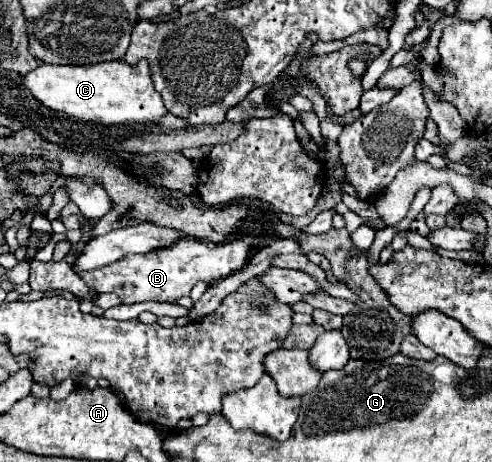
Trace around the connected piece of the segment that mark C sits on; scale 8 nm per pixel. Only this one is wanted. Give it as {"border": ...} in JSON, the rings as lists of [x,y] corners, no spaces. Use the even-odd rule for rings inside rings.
{"border":[[[123,59],[95,65],[39,65],[23,75],[23,83],[33,97],[53,111],[63,111],[75,119],[101,125],[159,123],[169,111],[153,87],[147,59],[129,65]]]}

